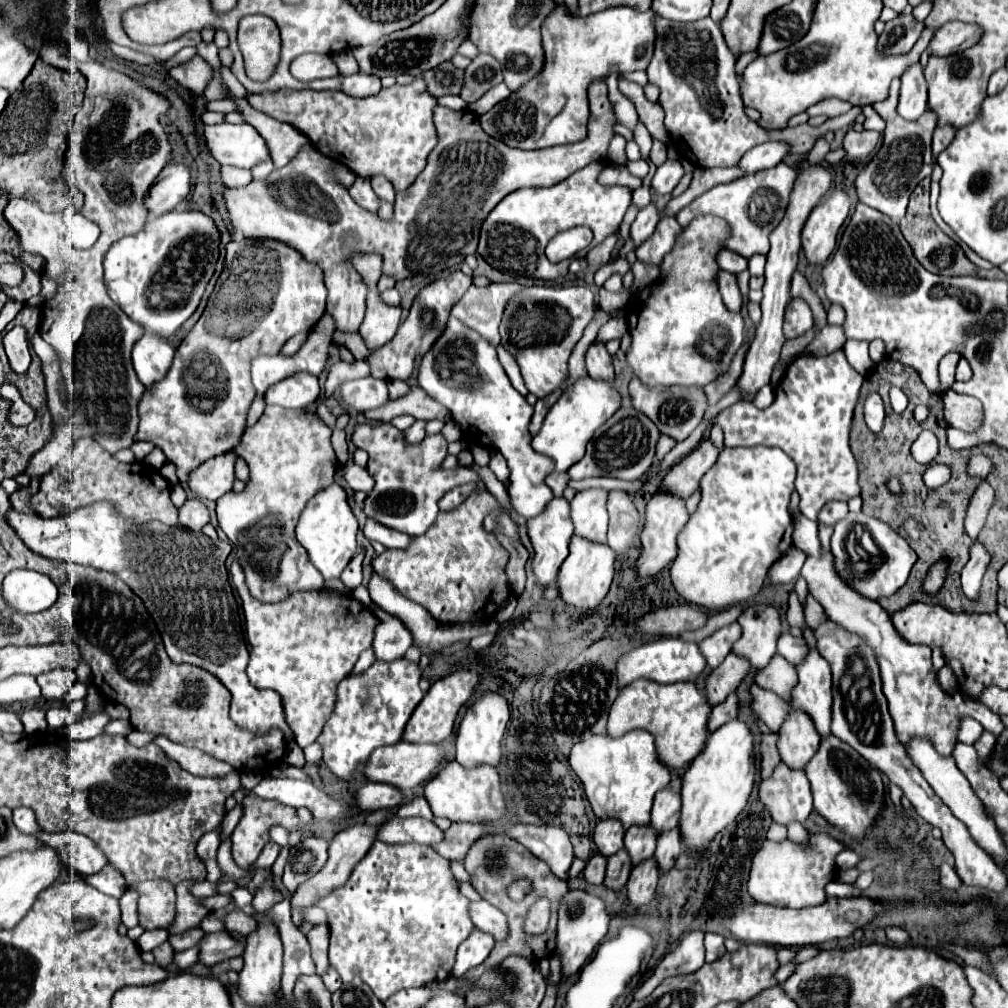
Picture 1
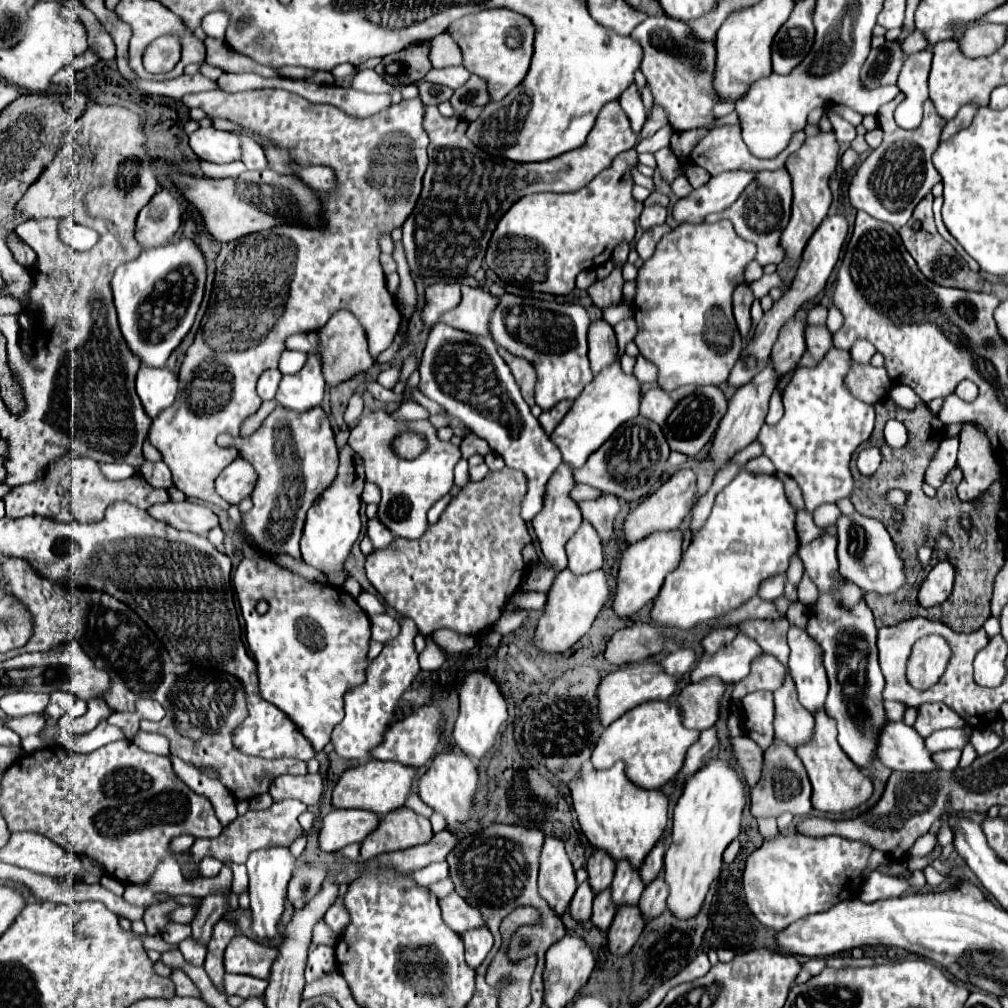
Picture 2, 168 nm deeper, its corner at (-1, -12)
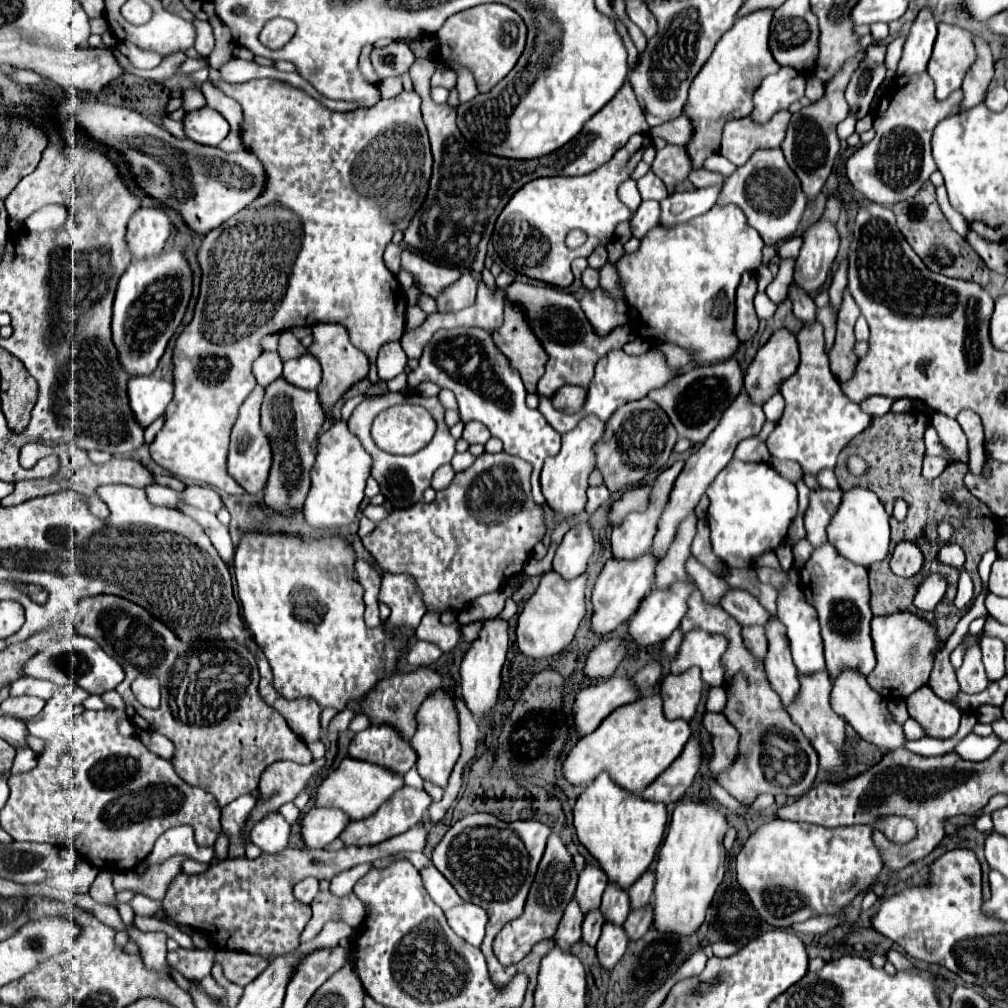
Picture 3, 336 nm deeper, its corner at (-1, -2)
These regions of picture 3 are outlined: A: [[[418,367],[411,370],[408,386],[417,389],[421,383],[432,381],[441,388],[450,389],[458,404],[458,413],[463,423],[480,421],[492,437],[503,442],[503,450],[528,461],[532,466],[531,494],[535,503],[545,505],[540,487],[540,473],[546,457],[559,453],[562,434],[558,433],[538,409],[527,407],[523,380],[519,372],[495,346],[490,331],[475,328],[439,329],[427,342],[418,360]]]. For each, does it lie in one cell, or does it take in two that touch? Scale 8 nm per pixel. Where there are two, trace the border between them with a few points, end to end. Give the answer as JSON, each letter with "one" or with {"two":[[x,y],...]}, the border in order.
{"A":"one"}

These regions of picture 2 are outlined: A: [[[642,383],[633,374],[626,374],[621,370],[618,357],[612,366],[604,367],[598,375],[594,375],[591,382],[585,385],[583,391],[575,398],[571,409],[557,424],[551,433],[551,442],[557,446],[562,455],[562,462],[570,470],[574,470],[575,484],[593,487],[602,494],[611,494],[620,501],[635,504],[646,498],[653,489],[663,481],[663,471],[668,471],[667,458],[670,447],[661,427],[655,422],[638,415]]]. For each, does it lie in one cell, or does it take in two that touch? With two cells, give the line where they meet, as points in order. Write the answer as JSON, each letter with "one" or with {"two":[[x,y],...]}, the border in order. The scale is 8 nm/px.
{"A":{"two":[[638,415],[623,422],[581,466],[574,470]]}}

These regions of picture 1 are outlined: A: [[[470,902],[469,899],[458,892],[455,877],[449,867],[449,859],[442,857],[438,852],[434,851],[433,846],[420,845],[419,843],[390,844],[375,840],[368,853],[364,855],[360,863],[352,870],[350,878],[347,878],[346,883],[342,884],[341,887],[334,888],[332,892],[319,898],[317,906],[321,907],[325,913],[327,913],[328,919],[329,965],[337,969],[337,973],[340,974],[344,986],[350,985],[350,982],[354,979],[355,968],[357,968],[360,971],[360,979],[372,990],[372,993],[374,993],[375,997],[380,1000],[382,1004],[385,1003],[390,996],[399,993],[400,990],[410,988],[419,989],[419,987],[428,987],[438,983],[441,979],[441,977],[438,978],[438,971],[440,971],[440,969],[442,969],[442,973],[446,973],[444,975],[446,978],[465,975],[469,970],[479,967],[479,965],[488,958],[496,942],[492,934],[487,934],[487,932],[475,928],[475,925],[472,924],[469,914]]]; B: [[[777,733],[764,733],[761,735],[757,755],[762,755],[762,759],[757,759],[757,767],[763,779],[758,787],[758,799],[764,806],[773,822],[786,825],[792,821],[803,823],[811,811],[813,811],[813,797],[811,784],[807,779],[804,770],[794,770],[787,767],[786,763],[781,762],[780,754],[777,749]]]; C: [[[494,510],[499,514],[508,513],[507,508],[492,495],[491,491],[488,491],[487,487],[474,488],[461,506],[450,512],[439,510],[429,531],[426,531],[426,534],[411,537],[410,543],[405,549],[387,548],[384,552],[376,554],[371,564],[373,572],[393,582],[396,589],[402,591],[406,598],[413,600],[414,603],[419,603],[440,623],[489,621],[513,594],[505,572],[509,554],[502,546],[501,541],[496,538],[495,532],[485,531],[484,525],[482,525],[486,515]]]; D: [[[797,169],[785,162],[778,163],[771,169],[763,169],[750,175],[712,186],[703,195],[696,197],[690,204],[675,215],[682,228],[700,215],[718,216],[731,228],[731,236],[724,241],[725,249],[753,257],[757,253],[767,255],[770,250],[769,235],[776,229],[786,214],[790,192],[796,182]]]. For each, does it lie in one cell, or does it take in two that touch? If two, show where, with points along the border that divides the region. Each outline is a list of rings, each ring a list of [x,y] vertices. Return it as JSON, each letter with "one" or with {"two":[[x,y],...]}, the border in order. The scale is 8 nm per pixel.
{"A":{"two":[[474,927],[457,947],[452,968],[453,975]]},"B":{"two":[[780,762],[769,776],[763,780]]},"C":"one","D":"one"}

